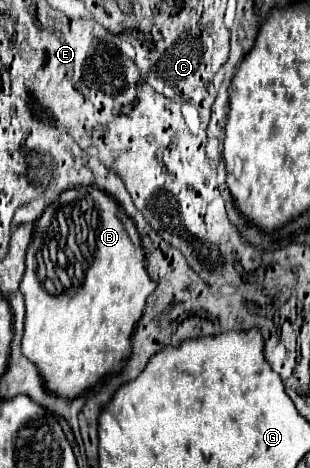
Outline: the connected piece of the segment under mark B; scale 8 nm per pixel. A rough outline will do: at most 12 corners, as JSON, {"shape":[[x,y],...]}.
{"shape":[[94,185],[34,223],[22,353],[72,399],[120,371],[156,283]]}

